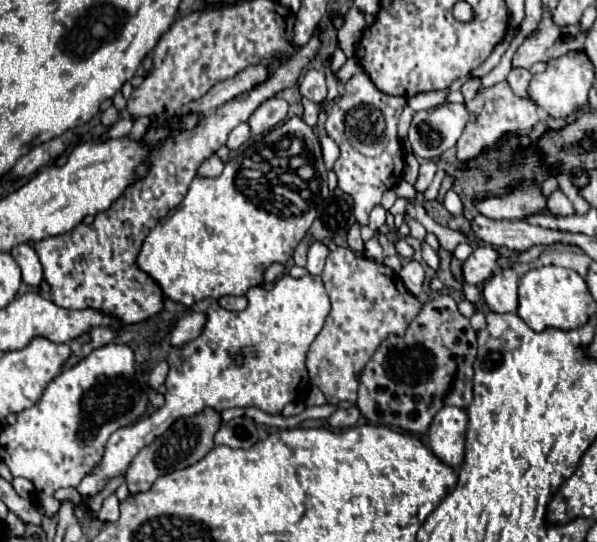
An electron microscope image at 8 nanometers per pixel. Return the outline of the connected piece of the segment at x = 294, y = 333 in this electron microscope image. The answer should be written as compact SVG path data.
M284 273L270 287L248 289L246 299L248 307L234 313L224 311L216 301L212 301L206 311L208 321L202 335L180 349L170 349L170 373L166 377L164 405L134 425L114 431L104 447L102 461L76 487L82 497L82 503L78 505L90 513L90 521L96 517L84 499L102 491L112 477L124 475L134 455L142 447L150 445L154 437L162 435L176 419L192 417L202 411L202 407L212 407L216 411L232 407L258 407L266 413L280 413L286 403L296 401L302 395L308 385L308 347L320 333L326 315L330 313L330 299L324 291L320 275L304 275L294 279Z

